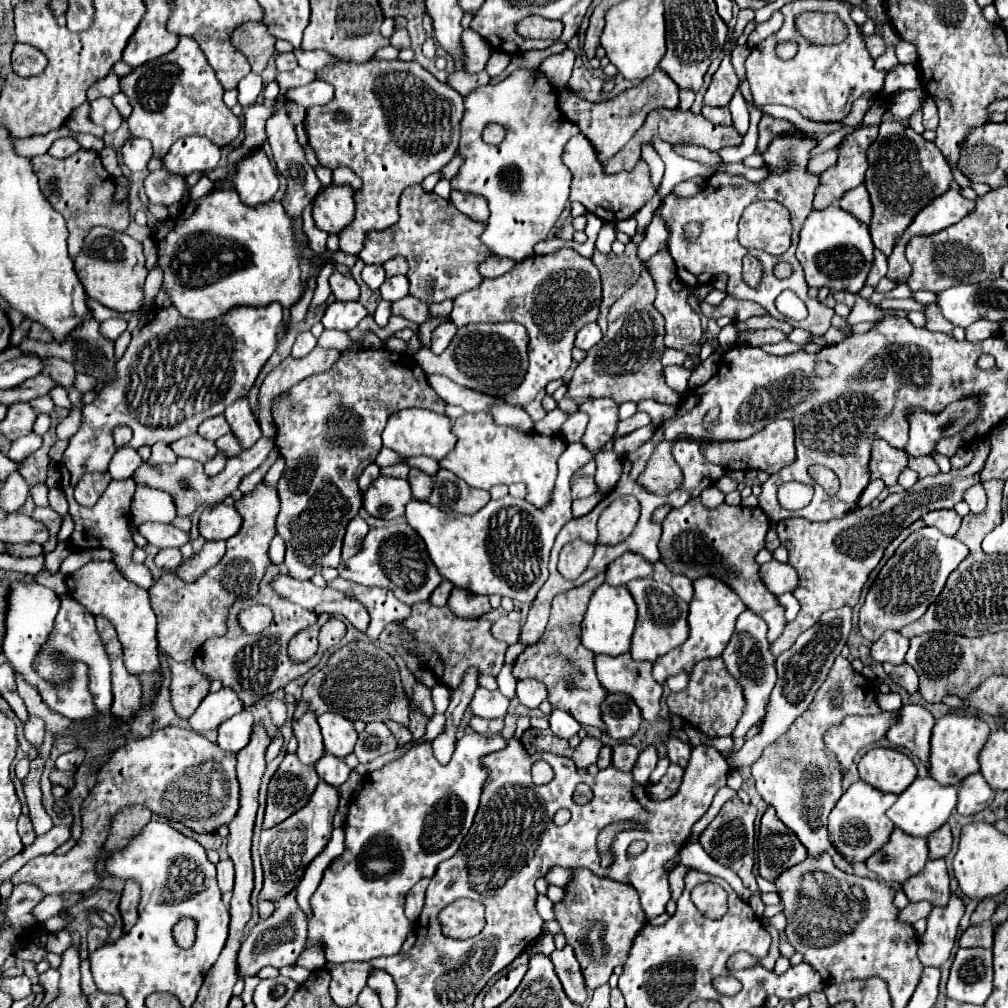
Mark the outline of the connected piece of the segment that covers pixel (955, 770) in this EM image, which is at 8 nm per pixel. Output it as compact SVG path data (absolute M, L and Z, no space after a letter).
M946 714L936 720L932 728L932 740L930 740L930 776L948 784L956 786L962 778L974 774L980 770L978 754L988 738L988 724L982 718L964 716L964 714Z

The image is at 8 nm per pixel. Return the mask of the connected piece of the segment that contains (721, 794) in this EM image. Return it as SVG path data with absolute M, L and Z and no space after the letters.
M724 786L718 790L716 793L713 802L706 812L706 814L694 824L692 832L694 834L700 834L706 826L715 818L717 813L720 811L724 803L729 799L732 799L736 795L736 792L730 789L728 786Z

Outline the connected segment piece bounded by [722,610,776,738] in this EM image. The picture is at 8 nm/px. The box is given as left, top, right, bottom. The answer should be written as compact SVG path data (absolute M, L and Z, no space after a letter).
M744 610L738 620L736 620L736 630L732 634L732 640L728 642L728 648L722 654L722 660L726 664L726 670L732 674L732 678L736 678L736 682L740 682L746 706L744 706L744 714L734 730L734 738L738 736L746 736L746 732L764 716L764 708L770 702L770 694L772 688L776 684L776 668L774 668L774 654L770 652L770 642L766 638L766 622L756 616L752 610Z

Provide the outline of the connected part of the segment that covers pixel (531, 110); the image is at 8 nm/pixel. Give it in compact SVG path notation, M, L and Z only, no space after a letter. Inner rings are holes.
M536 68L536 70L514 70L506 80L498 82L496 86L480 86L472 90L464 98L464 118L460 122L460 146L458 156L464 158L460 170L450 180L452 190L468 192L468 194L480 194L486 198L490 208L490 218L486 224L486 230L480 234L480 240L488 250L496 256L506 256L516 262L522 262L524 258L532 256L532 248L536 242L546 240L548 232L560 218L570 192L570 170L562 162L562 152L568 140L576 134L580 134L580 128L564 118L558 108L558 94L556 88L550 84L548 76ZM488 124L500 124L506 130L506 136L500 144L492 146L482 140L482 130Z

